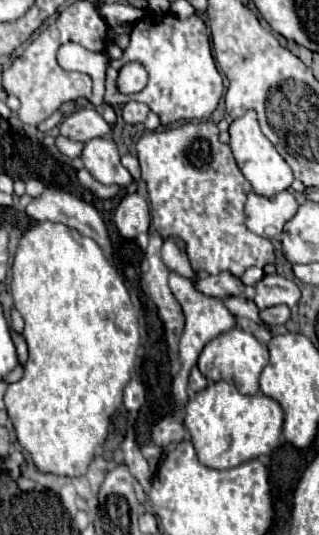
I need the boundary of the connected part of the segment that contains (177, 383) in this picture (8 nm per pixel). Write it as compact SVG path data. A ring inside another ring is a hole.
M170 273L170 291L172 295L176 297L176 301L182 305L182 311L184 311L184 317L186 317L186 327L184 327L184 333L182 333L182 339L180 339L180 373L174 377L172 381L172 411L178 411L186 401L188 401L188 393L186 393L186 385L188 385L188 375L190 375L190 369L196 365L198 361L198 355L202 353L204 345L214 339L216 335L232 329L236 325L236 319L234 315L222 305L220 299L214 299L214 297L208 297L208 295L202 295L200 291L194 289L192 281L176 275L176 273Z

